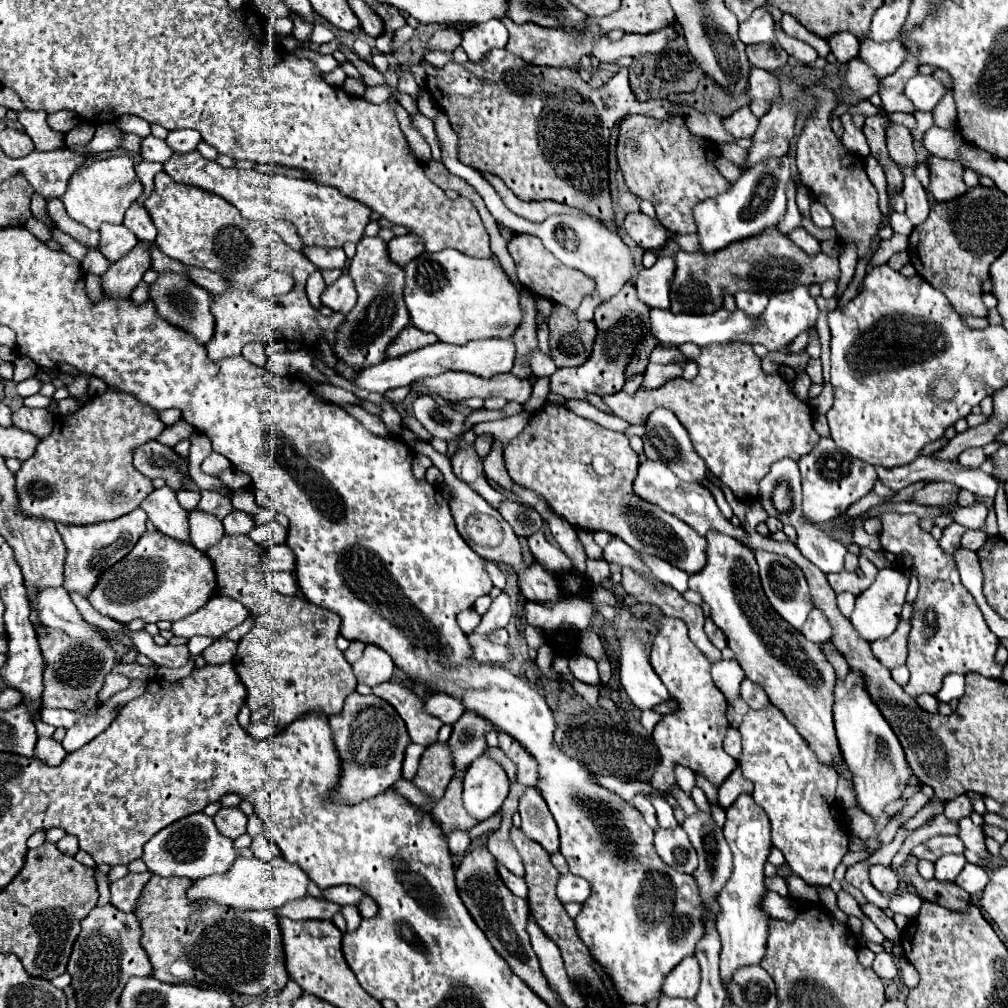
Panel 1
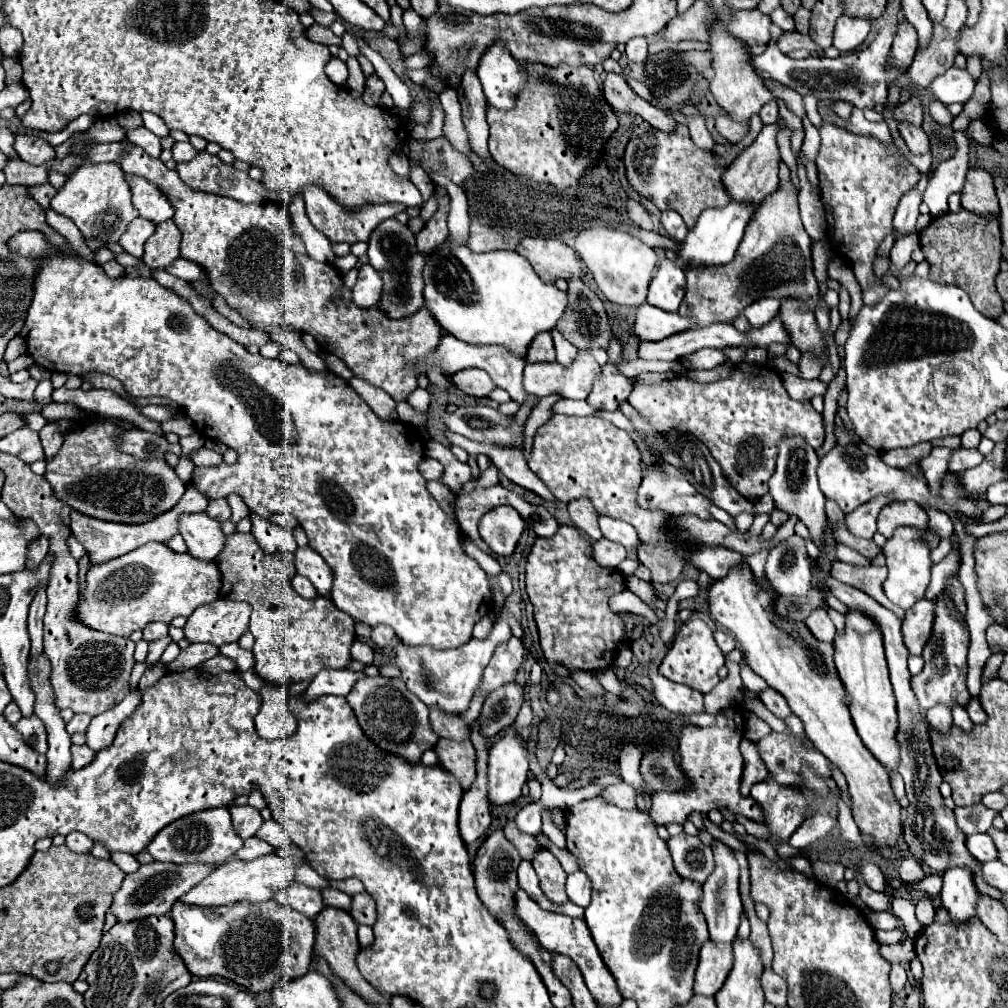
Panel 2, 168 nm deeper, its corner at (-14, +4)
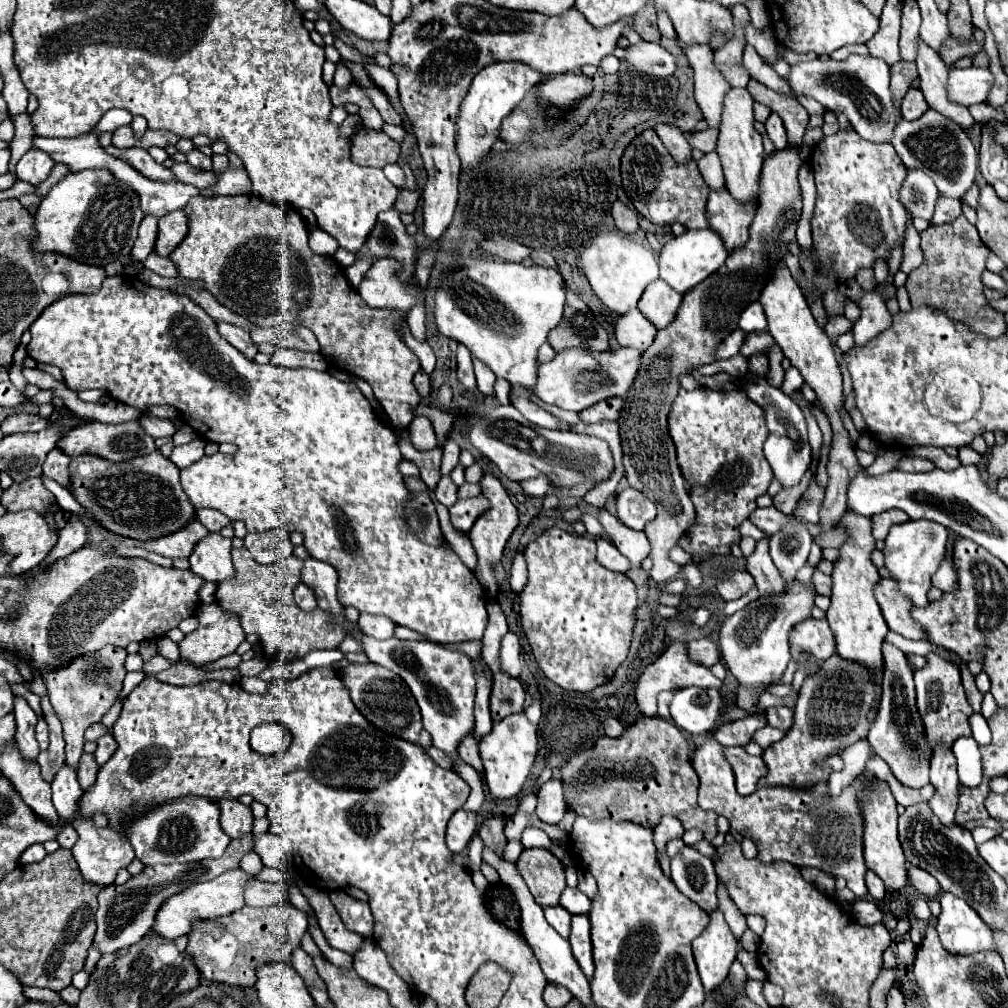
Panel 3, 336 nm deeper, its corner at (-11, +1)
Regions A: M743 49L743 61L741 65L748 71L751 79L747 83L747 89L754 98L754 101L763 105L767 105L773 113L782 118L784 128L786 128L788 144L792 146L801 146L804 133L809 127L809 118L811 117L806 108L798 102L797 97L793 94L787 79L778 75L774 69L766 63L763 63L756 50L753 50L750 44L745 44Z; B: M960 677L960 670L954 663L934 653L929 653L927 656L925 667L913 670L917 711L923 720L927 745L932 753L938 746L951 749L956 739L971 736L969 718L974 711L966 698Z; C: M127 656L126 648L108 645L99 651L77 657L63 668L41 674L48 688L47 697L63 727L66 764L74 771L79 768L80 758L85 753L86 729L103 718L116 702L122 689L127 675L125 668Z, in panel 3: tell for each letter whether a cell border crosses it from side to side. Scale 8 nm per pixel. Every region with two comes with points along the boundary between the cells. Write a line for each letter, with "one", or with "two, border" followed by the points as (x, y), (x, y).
A: two, border (751, 78), (754, 77), (780, 93), (792, 94)
B: one
C: one

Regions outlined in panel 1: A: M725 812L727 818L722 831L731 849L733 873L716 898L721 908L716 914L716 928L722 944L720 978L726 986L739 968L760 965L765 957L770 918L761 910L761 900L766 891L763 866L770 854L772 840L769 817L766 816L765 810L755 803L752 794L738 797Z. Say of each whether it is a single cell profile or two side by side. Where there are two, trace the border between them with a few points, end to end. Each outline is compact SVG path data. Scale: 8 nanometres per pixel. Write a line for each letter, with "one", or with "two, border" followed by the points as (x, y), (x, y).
A: one

